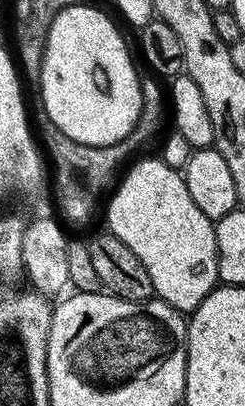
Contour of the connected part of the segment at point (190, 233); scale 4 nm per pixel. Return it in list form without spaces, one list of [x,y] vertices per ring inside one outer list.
[[[159,158],[139,160],[123,173],[111,193],[113,196],[108,204],[107,231],[121,239],[138,256],[139,262],[150,274],[153,290],[159,299],[181,314],[191,314],[217,287],[220,278],[215,223],[195,205],[185,177],[177,169],[166,166]]]

